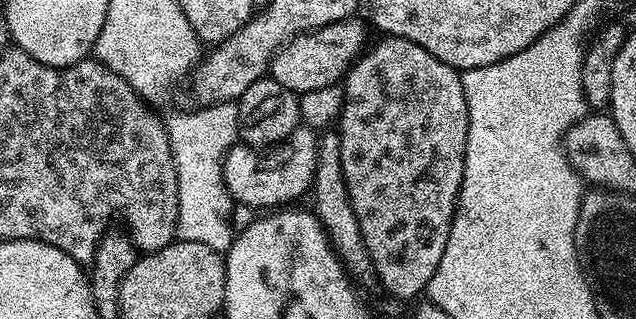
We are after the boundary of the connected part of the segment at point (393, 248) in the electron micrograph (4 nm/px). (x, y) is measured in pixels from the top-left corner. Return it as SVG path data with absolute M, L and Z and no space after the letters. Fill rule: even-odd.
M385 36L380 40L382 42L377 42L374 46L372 43L362 53L361 57L349 67L343 79L346 96L339 119L343 176L347 184L349 199L355 208L355 216L359 220L359 232L363 232L363 244L373 261L376 281L378 283L381 281L382 288L393 298L418 297L417 299L420 299L428 291L431 276L435 276L435 268L439 268L439 260L443 260L443 252L447 248L447 236L451 232L453 223L453 213L457 211L457 197L461 194L467 128L469 127L467 96L463 92L461 74L454 66L443 64L443 60L431 56L431 52L427 52L427 48L419 48L419 44L396 36Z

